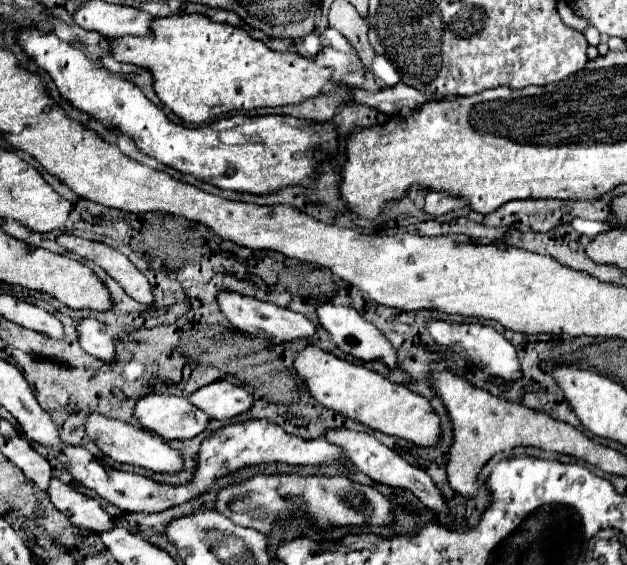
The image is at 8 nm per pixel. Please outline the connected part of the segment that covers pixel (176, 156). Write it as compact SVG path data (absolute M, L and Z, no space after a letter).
M29 26L17 32L17 44L29 60L51 76L63 100L87 112L103 126L129 136L143 154L223 190L267 194L287 186L299 186L315 172L315 146L321 146L329 154L335 154L337 150L337 130L333 122L321 126L293 116L237 114L215 120L203 128L175 124L135 84L125 82L91 62L81 48L75 48L53 32Z

